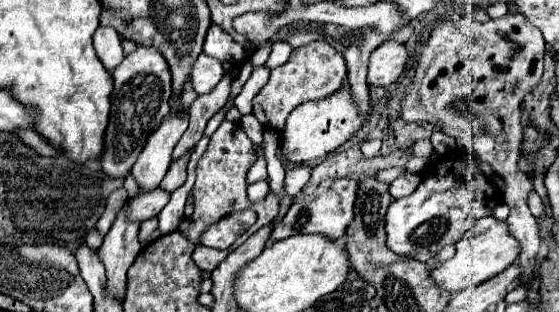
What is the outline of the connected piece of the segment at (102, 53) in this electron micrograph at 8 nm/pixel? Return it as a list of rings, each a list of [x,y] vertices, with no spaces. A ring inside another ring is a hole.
[[[98,27],[96,33],[94,33],[94,49],[96,49],[96,55],[98,59],[106,65],[108,71],[114,71],[122,59],[124,59],[124,53],[122,53],[122,45],[120,45],[120,35],[110,29],[110,27]]]

